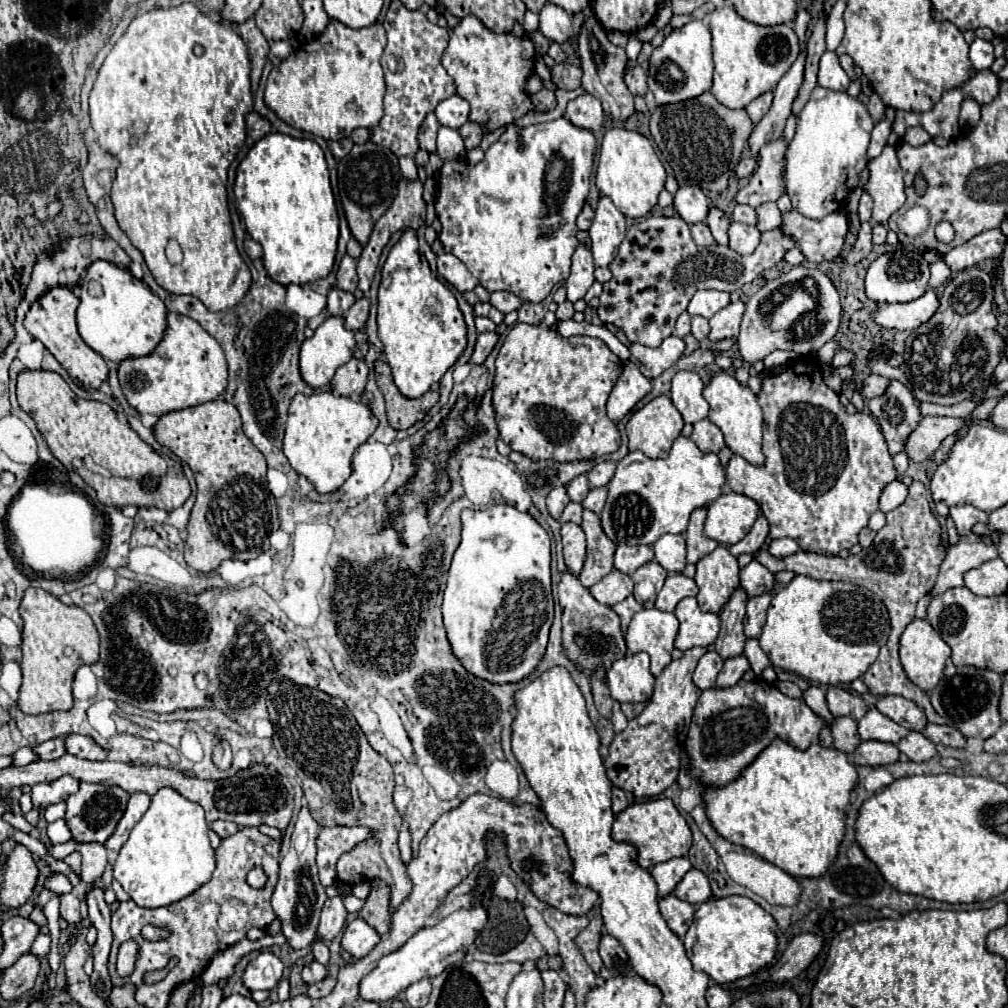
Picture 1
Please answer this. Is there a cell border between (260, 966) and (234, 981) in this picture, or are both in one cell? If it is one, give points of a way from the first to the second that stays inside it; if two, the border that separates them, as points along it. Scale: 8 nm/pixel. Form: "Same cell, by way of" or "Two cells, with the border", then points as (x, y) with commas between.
Two cells, with the border (251, 992), (242, 984), (243, 971), (245, 970), (247, 963), (249, 961), (252, 961), (255, 957), (257, 957), (257, 955), (259, 955), (260, 952)

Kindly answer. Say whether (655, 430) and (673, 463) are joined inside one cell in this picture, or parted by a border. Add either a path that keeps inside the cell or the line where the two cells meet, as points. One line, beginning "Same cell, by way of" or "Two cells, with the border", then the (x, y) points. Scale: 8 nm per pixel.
Two cells, with the border (630, 452), (641, 451), (641, 453), (644, 453), (651, 459), (664, 459), (669, 455), (675, 439), (682, 435)

